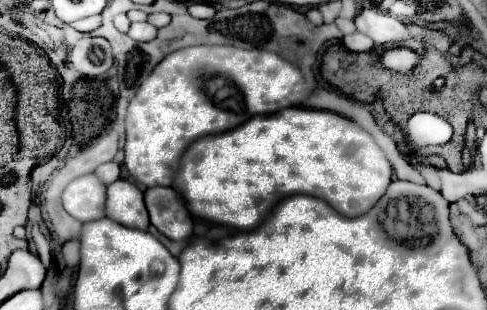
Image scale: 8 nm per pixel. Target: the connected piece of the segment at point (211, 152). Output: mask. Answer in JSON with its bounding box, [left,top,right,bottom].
[172,106,392,230]

